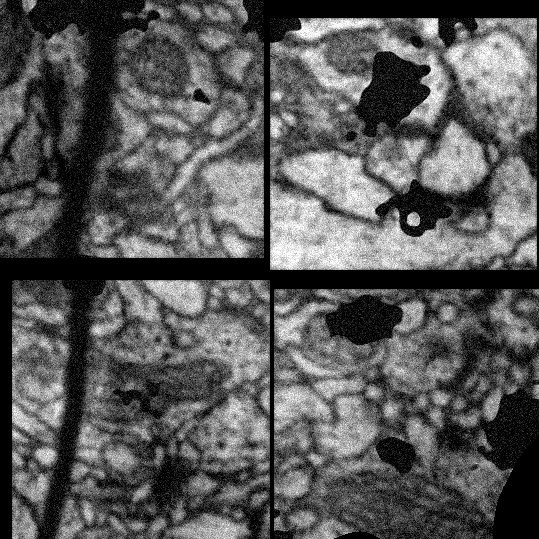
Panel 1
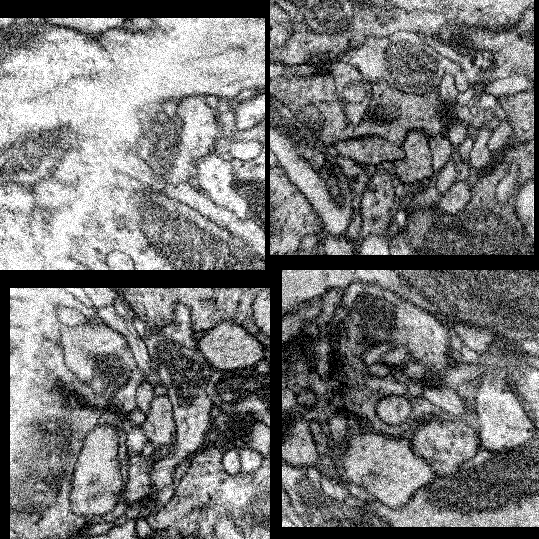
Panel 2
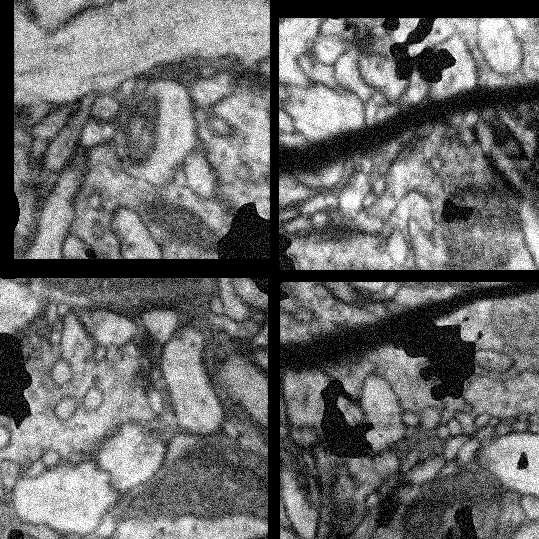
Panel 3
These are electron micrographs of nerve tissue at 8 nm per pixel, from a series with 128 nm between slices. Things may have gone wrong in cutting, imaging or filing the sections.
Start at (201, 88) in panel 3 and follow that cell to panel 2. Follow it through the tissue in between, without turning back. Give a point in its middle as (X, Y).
(287, 328)

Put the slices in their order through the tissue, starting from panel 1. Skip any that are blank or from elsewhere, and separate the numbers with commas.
1, 2, 3

